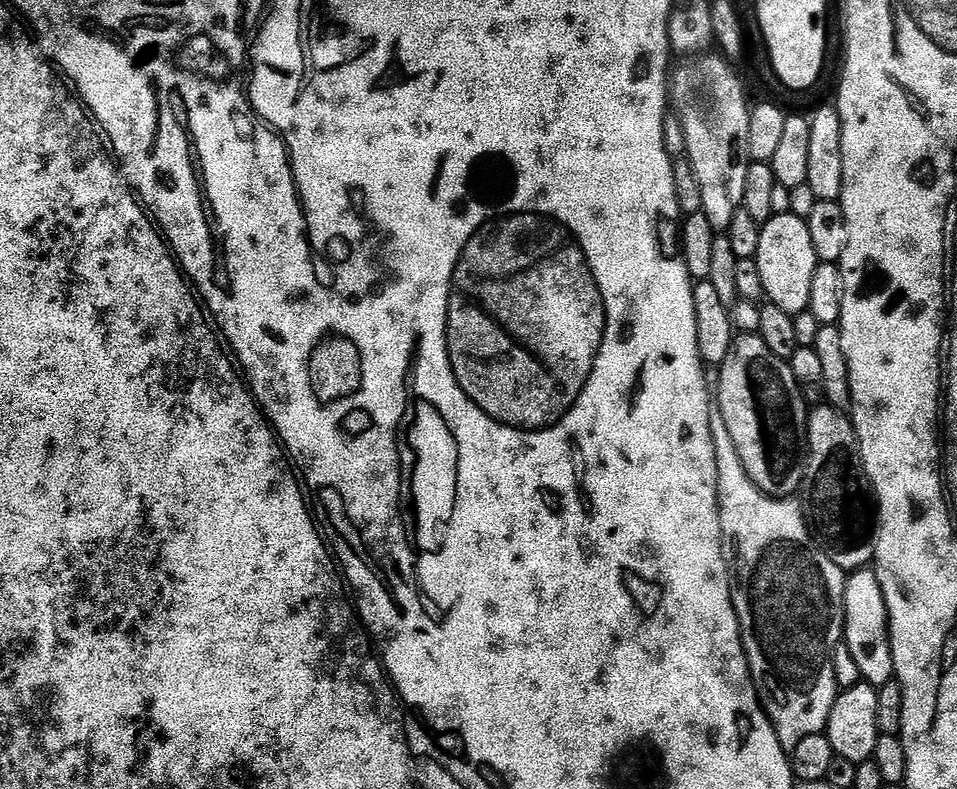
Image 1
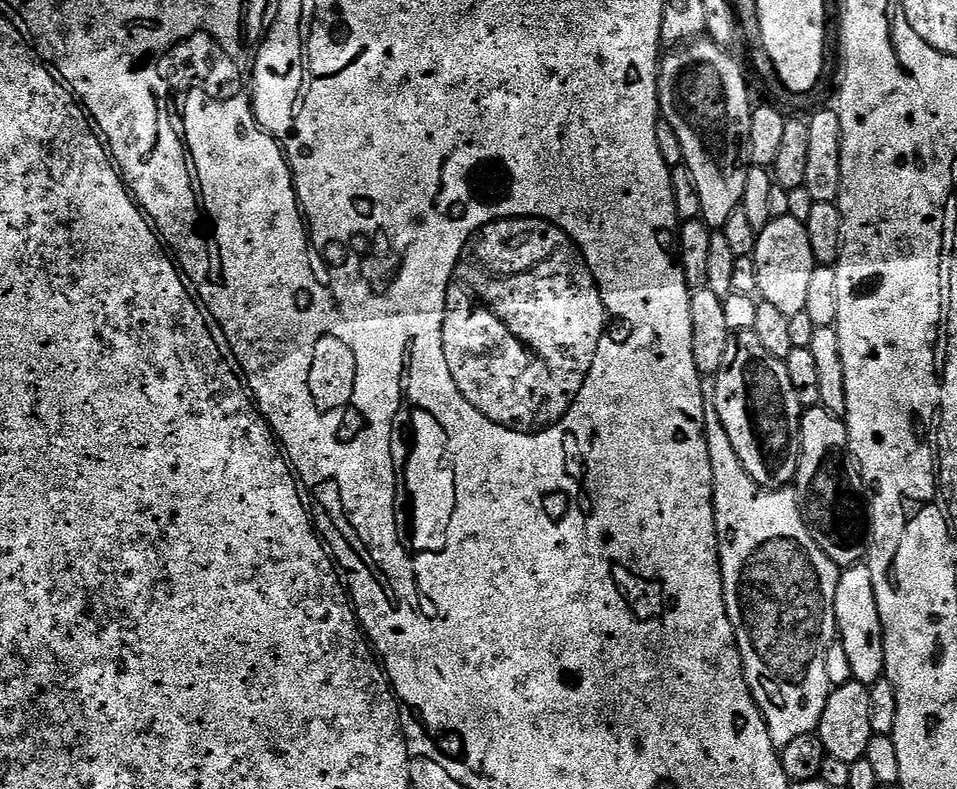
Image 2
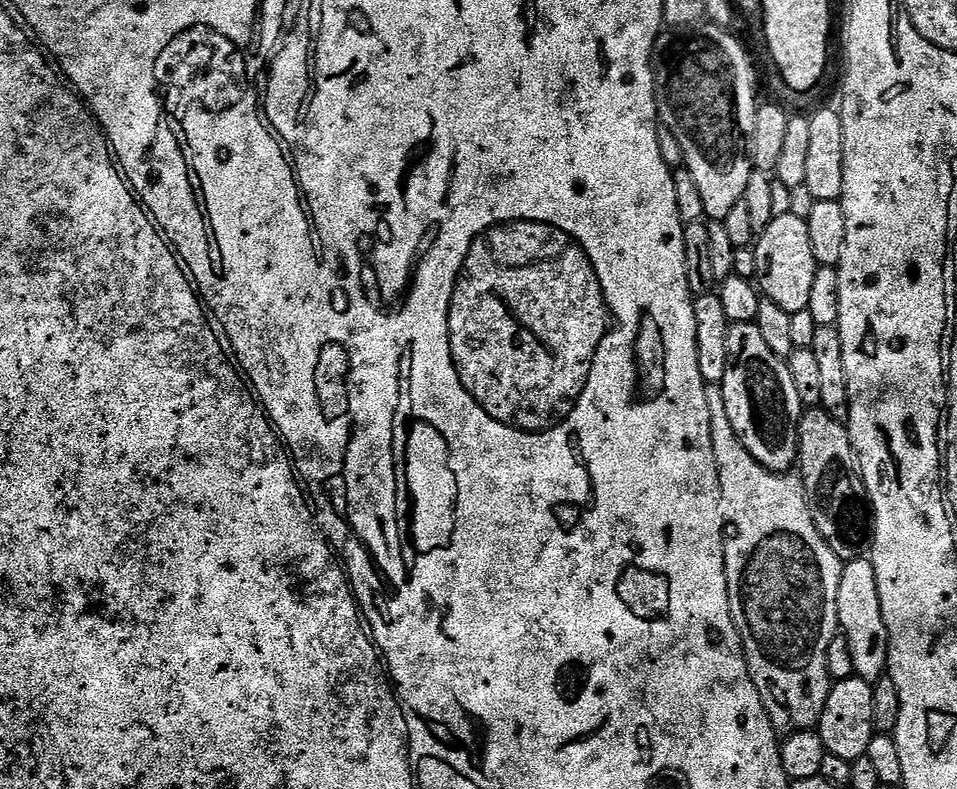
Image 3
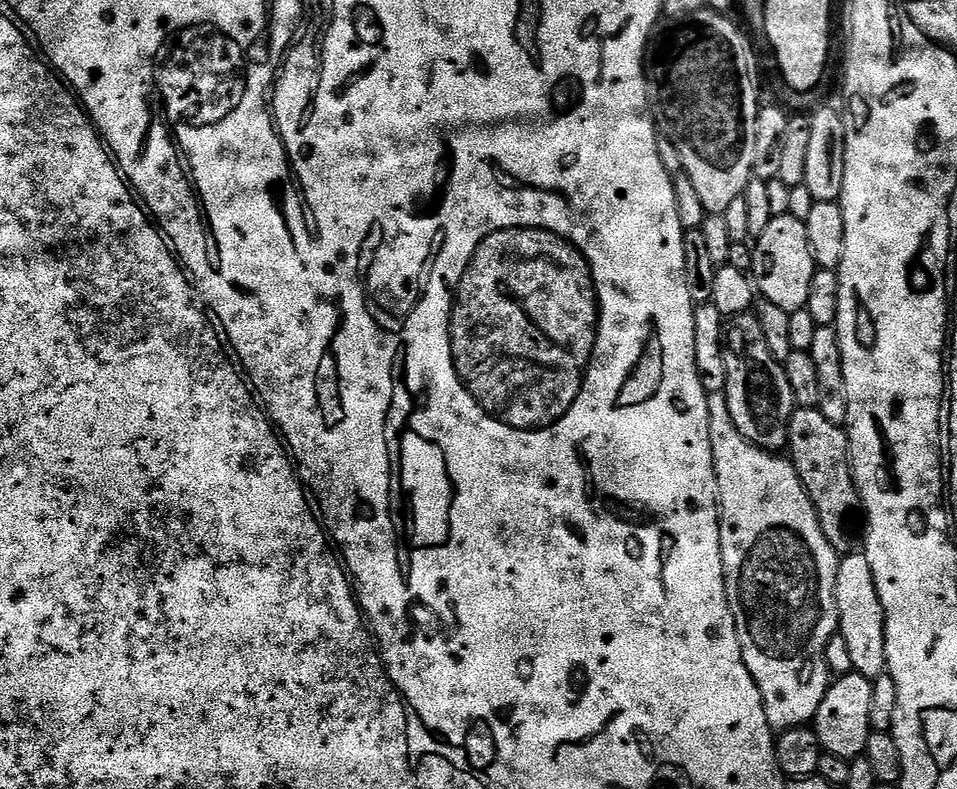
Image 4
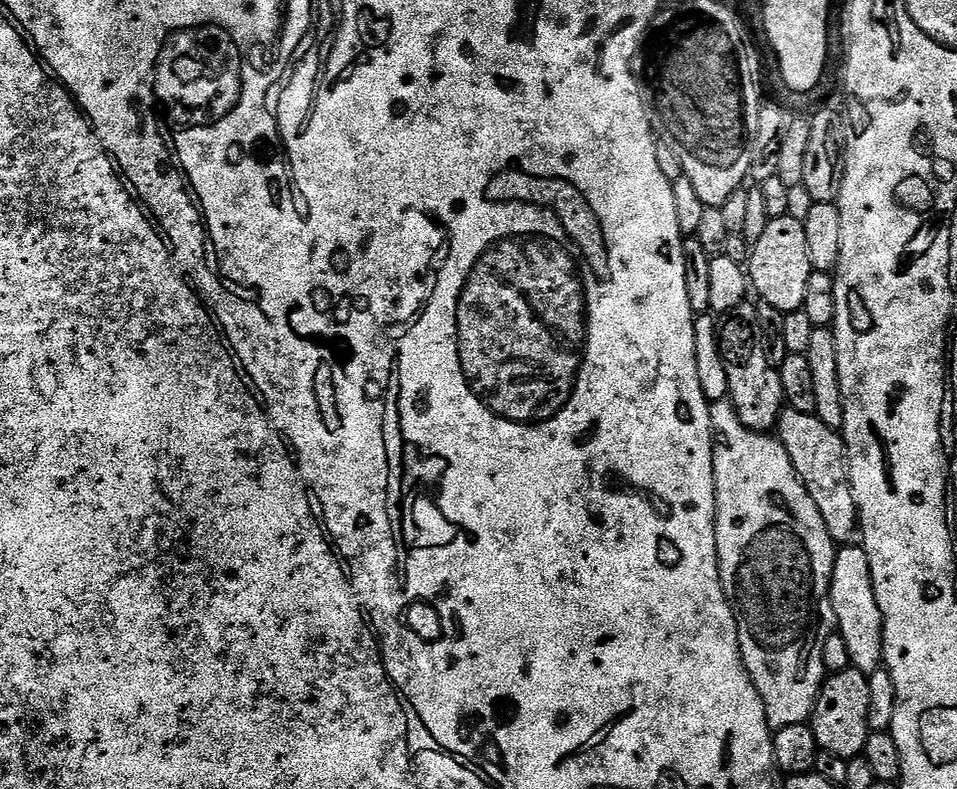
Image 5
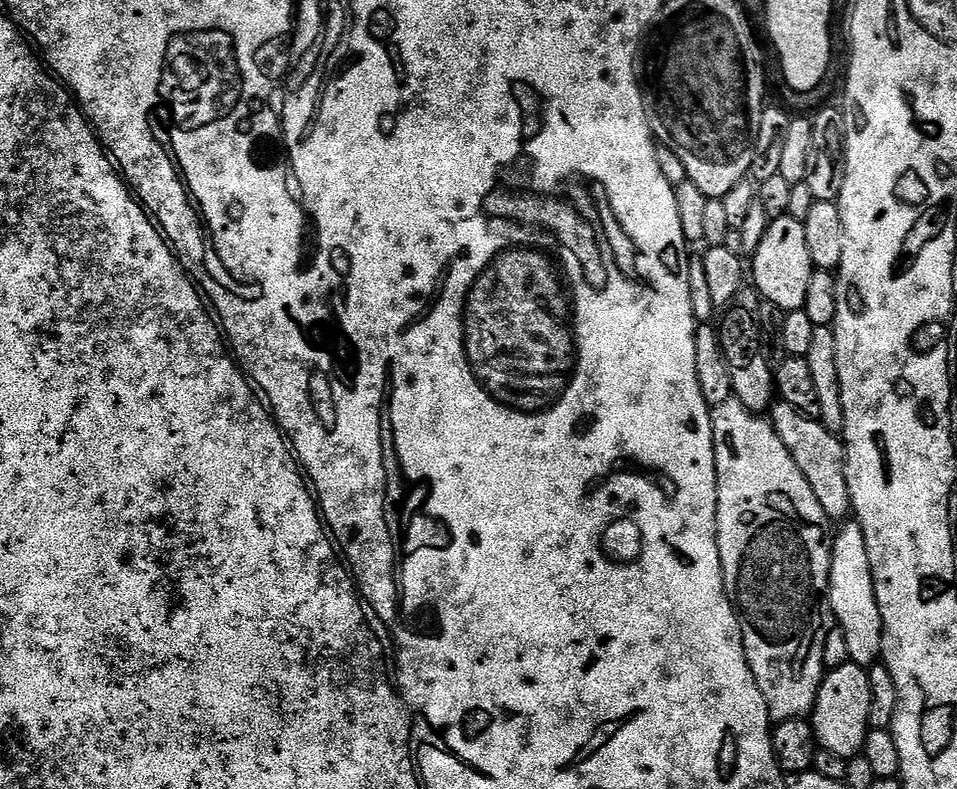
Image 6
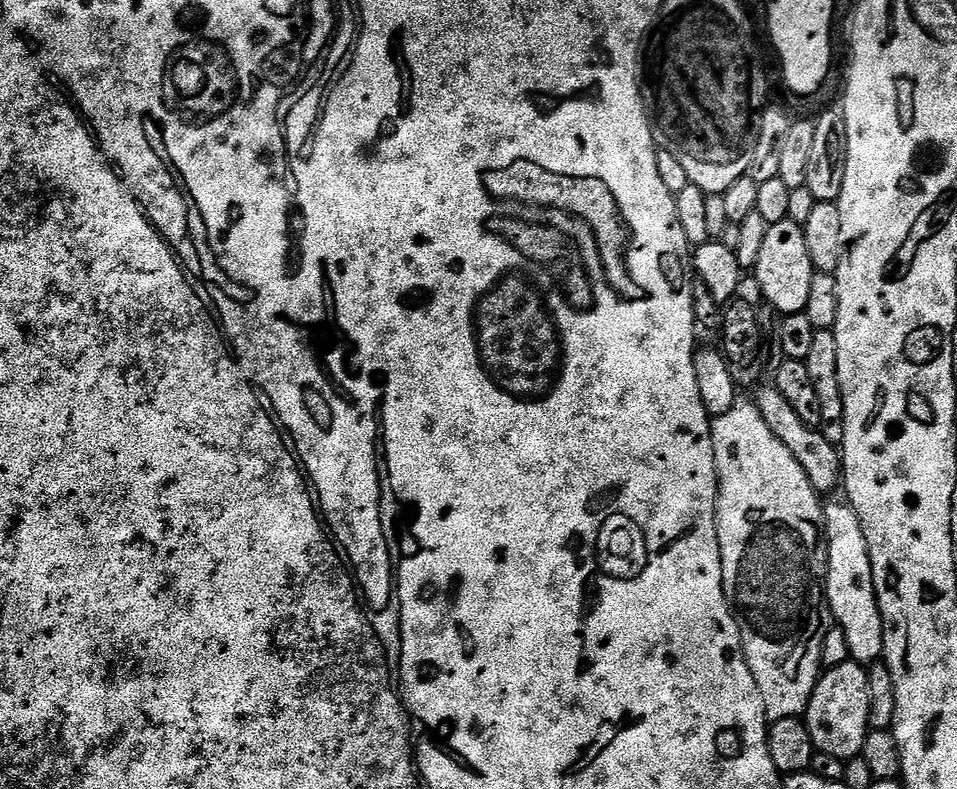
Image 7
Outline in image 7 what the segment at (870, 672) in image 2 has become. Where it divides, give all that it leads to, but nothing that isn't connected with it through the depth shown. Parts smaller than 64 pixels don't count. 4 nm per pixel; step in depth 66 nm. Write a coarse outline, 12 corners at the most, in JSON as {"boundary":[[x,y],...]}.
{"boundary":[[847,502],[825,503],[828,608],[849,657],[884,655],[868,543]]}

